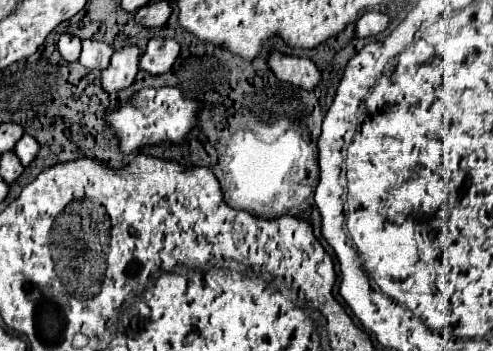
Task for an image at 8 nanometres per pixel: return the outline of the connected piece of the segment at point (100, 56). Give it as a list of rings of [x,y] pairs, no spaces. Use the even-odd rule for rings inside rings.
[[[82,40],[80,64],[90,68],[90,70],[106,70],[106,66],[110,66],[112,54],[114,54],[114,50],[104,42]]]

